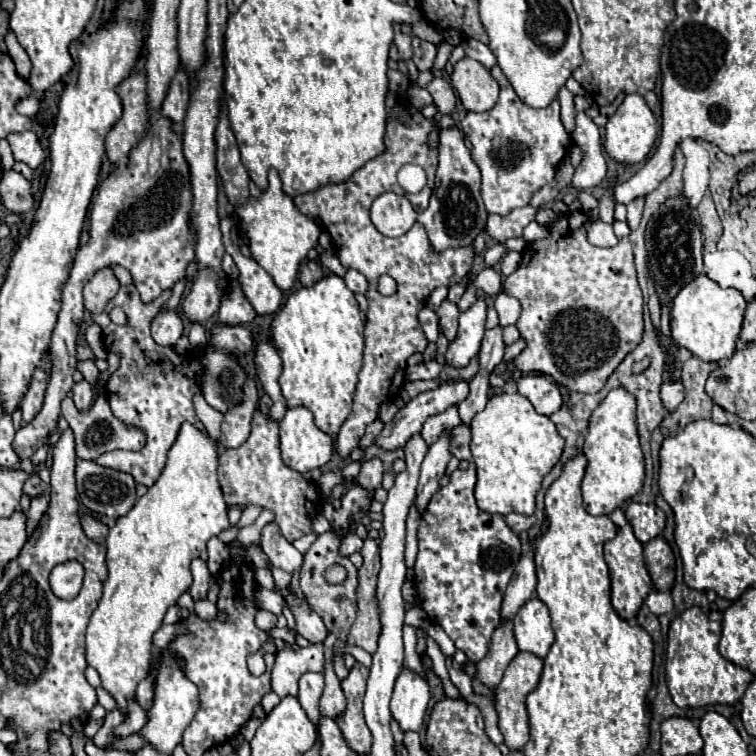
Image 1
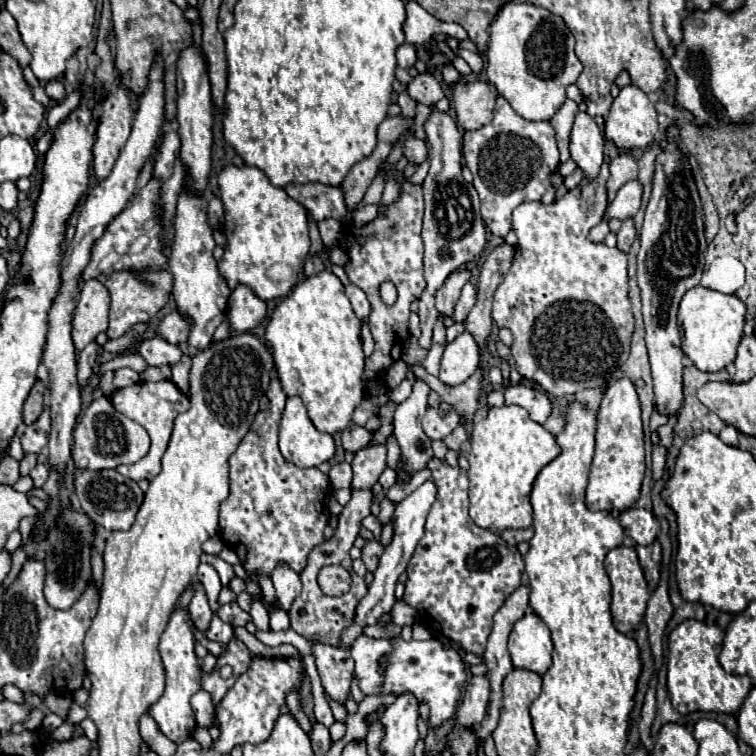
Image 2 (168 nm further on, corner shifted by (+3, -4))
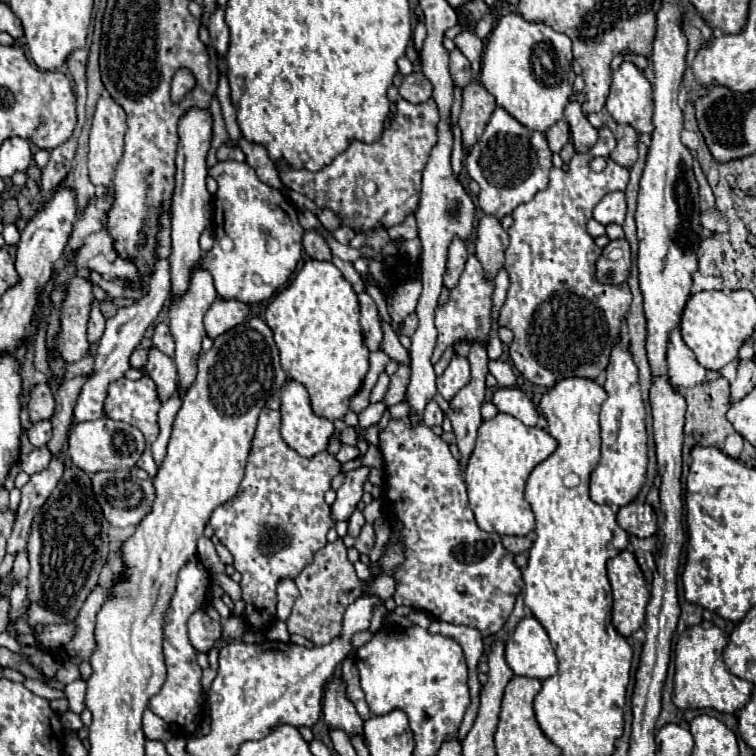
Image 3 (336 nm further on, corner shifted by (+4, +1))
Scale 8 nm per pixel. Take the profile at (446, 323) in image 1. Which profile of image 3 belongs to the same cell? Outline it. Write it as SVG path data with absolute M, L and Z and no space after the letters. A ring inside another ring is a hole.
M454 239L450 243L450 249L448 249L448 265L446 265L446 271L444 271L444 285L448 289L458 285L458 279L460 279L464 265L466 265L466 259L468 259L468 251L466 251L464 241Z

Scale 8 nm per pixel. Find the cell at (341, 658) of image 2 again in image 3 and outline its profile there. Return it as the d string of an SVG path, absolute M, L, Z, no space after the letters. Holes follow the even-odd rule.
M328 681L324 693L324 719L330 729L342 729L348 737L362 735L362 717L344 693L344 681Z

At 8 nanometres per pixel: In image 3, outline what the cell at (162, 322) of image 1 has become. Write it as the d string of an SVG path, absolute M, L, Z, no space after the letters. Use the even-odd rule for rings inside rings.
M156 347L150 349L146 373L150 379L154 379L158 387L158 399L164 403L176 393L176 367L174 359L160 353Z

